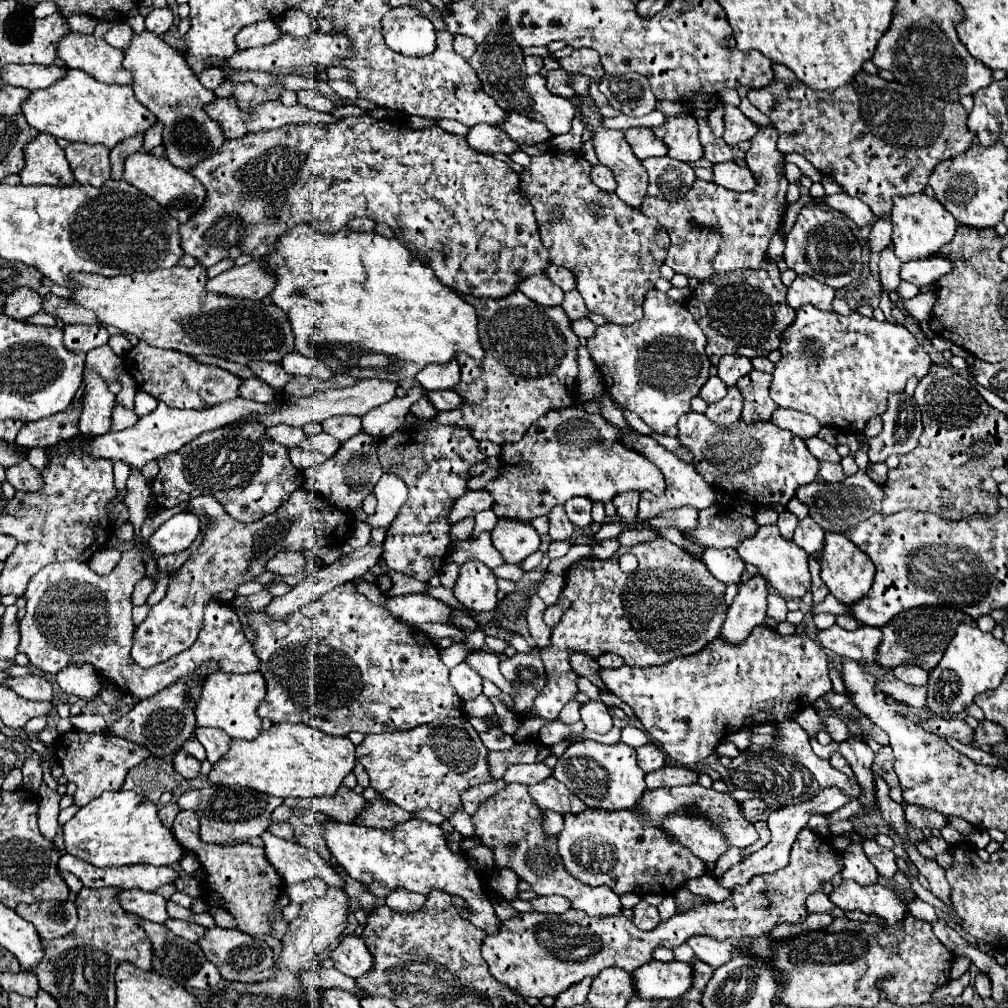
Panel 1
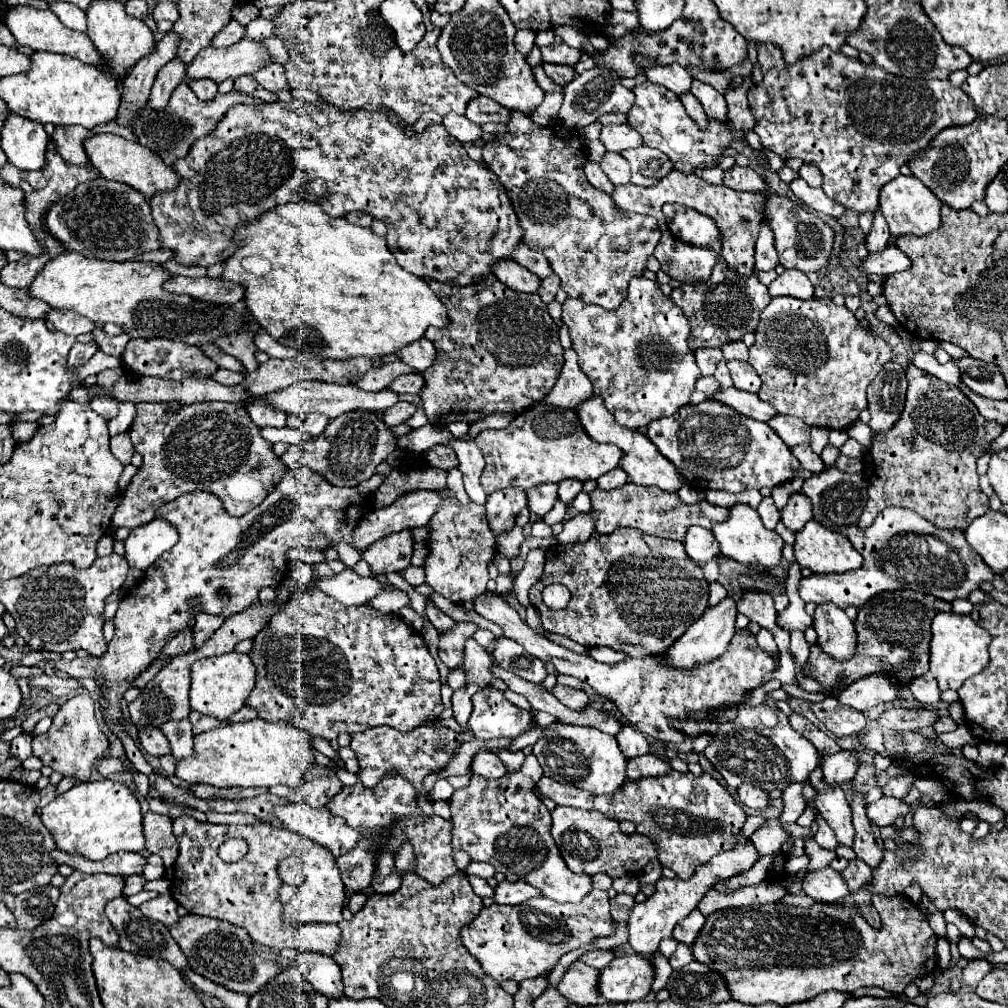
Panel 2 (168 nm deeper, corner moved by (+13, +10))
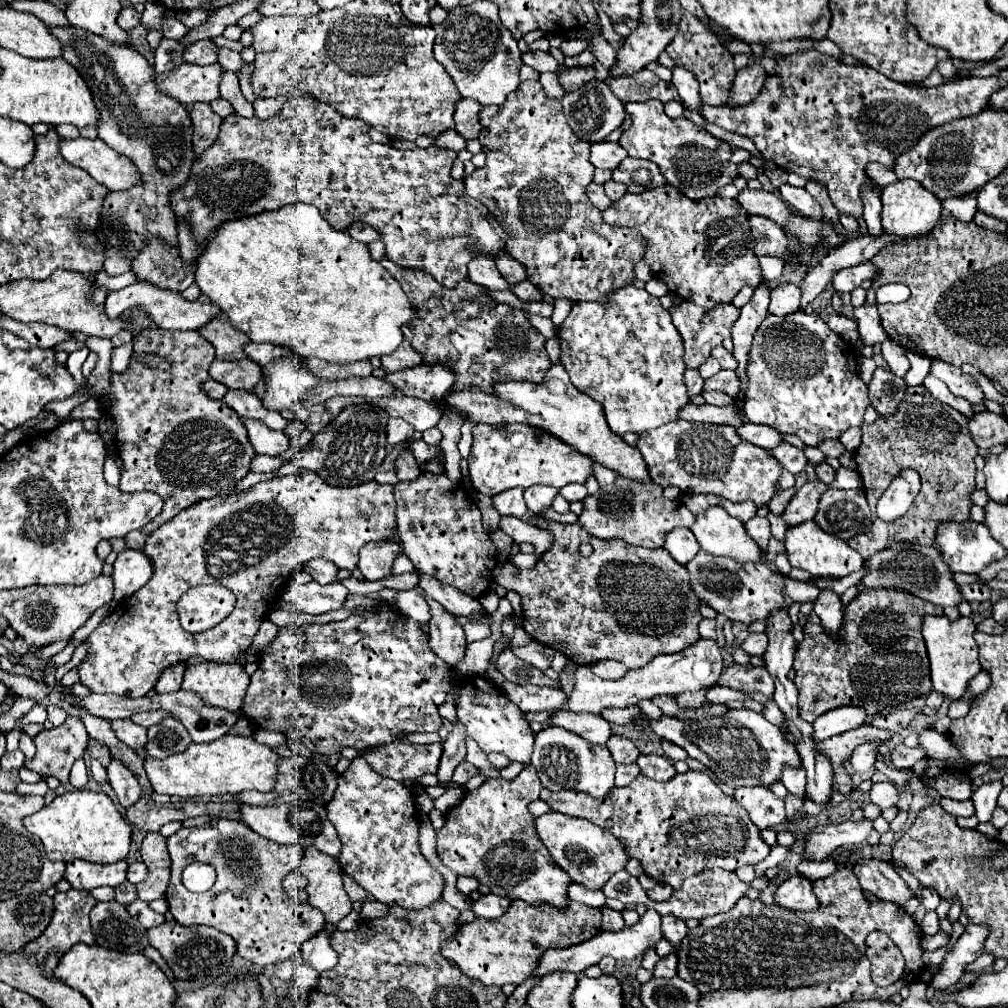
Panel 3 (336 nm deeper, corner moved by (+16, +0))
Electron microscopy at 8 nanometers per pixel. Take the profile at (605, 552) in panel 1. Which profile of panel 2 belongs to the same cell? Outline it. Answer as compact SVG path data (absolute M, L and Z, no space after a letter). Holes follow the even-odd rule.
M627 483L621 489L607 491L607 493L595 489L591 493L591 508L593 517L596 517L597 533L613 533L619 527L635 527L649 535L657 535L665 539L679 539L679 541L683 541L683 533L687 533L691 525L711 529L715 521L725 521L727 517L727 507L717 507L707 501L685 505L679 501L677 493L667 493L657 487L639 487L633 483Z

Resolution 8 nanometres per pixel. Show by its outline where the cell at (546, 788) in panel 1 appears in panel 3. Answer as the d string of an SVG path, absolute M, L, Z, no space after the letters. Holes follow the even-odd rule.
M690 769L688 773L676 773L670 781L654 781L646 775L638 775L626 787L612 787L612 791L604 799L592 799L590 795L580 795L578 791L554 793L548 789L542 789L540 799L548 803L552 811L570 817L584 817L594 825L610 831L616 839L624 839L624 847L628 847L628 853L640 853L628 857L638 859L646 875L654 877L658 883L672 885L674 889L678 889L680 883L684 883L684 879L704 869L722 867L734 871L744 865L756 865L770 853L770 847L760 837L760 829L750 821L748 811L744 811L744 807L740 807L740 803L736 803L734 797L728 797L704 771Z

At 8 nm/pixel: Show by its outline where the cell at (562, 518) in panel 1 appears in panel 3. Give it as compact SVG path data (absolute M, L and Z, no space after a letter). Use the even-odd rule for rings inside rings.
M532 485L524 491L524 499L526 499L526 505L528 509L534 513L534 515L542 515L550 505L552 505L552 499L556 497L558 489L554 487L548 487L548 485Z

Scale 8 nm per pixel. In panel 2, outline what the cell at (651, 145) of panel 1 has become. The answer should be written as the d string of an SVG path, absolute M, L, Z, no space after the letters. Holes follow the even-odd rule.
M621 123L621 125L605 125L601 129L601 143L605 145L607 151L615 151L621 153L625 149L635 149L641 147L643 137L639 137L639 133L635 133L635 129L631 129L629 123Z

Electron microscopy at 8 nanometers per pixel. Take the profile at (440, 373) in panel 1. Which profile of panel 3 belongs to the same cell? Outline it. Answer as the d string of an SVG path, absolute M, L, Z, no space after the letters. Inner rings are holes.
M404 339L404 343L400 343L400 347L396 349L396 353L382 355L380 361L382 361L384 371L390 373L390 371L400 371L400 369L416 367L416 365L422 363L422 357L420 357L420 353L416 353L412 349L412 345L408 343L408 339Z

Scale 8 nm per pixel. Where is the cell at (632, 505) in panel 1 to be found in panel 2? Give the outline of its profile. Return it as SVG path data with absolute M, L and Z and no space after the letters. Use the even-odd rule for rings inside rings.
M613 469L609 473L605 473L603 477L597 479L597 487L601 491L613 491L613 489L619 489L627 483L627 473L623 473L623 469Z

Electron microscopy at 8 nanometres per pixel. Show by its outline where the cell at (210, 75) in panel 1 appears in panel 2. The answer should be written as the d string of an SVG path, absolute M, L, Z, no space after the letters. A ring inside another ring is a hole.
M203 79L203 81L189 81L189 87L191 87L193 93L195 93L199 99L203 99L203 101L213 99L215 93L217 93L215 81L207 81L207 79Z

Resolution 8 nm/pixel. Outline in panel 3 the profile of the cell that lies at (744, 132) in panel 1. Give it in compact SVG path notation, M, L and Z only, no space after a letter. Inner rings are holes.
M676 65L676 67L672 69L672 85L676 87L678 95L684 99L684 103L686 103L688 109L696 111L696 109L700 107L702 99L700 99L698 83L696 83L696 77L692 75L692 71Z

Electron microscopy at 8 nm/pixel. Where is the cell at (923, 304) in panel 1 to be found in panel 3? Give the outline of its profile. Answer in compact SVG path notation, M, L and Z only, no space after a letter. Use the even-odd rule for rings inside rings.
M862 305L858 309L854 309L854 319L858 321L858 327L860 327L859 339L854 346L857 351L860 347L872 343L882 343L884 339L888 339L888 335L881 325L876 306Z

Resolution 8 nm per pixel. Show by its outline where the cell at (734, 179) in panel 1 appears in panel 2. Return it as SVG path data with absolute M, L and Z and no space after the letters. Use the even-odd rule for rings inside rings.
M733 165L731 169L727 169L725 177L723 177L723 185L731 187L731 189L739 189L739 191L761 191L767 195L761 177L749 167Z

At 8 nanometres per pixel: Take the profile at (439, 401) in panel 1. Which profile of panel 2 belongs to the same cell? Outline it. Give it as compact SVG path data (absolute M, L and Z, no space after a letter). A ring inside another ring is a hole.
M409 373L409 375L399 375L389 389L397 391L397 393L409 393L409 395L419 395L419 391L423 389L423 377L419 373Z

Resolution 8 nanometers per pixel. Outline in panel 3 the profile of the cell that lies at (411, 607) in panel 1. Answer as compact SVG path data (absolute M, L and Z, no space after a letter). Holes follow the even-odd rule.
M294 581L280 597L280 603L292 603L298 611L308 615L322 615L332 609L340 609L346 601L346 595L348 589L342 583L320 585L316 581L310 581L302 585Z

